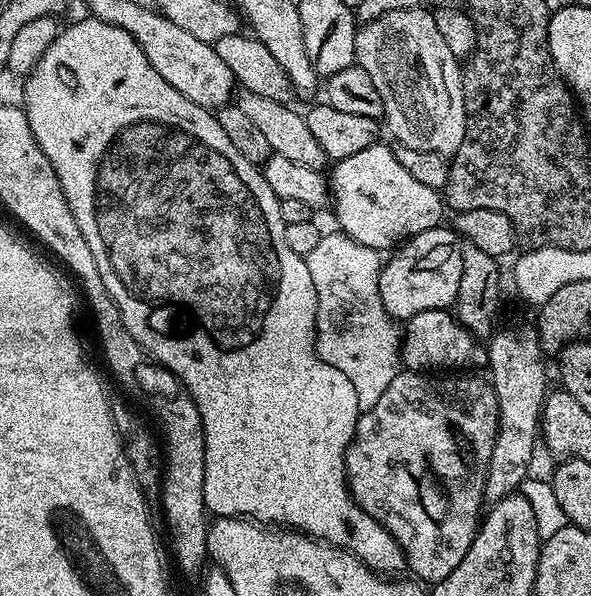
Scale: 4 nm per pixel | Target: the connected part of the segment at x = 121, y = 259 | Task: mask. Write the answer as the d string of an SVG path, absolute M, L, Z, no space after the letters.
M84 16L81 22L65 30L63 27L50 48L46 48L42 60L38 60L32 73L23 82L22 109L28 117L30 132L34 132L38 148L46 152L50 168L54 168L58 184L62 184L66 204L70 204L70 212L74 212L74 220L78 220L78 228L82 228L82 236L86 236L90 252L94 252L102 284L106 284L110 296L118 304L126 332L138 340L140 347L155 362L161 362L166 369L174 372L198 404L206 448L204 503L208 506L209 515L216 518L247 518L260 524L279 524L289 531L306 534L330 546L339 546L341 550L349 550L368 569L375 570L381 576L399 575L396 573L405 569L404 554L394 536L390 536L390 532L386 532L378 520L374 520L374 516L353 502L352 495L348 493L348 482L344 479L344 457L362 413L358 408L358 395L345 374L326 364L326 360L322 360L316 351L314 280L310 280L307 261L300 258L298 252L290 252L286 245L280 199L264 179L263 169L257 163L246 160L246 156L242 156L242 152L230 144L226 132L222 132L222 124L218 124L215 113L209 107L186 100L178 88L170 88L170 84L158 76L158 71L146 58L146 52L142 52L130 32L114 24L106 24L100 18Z

